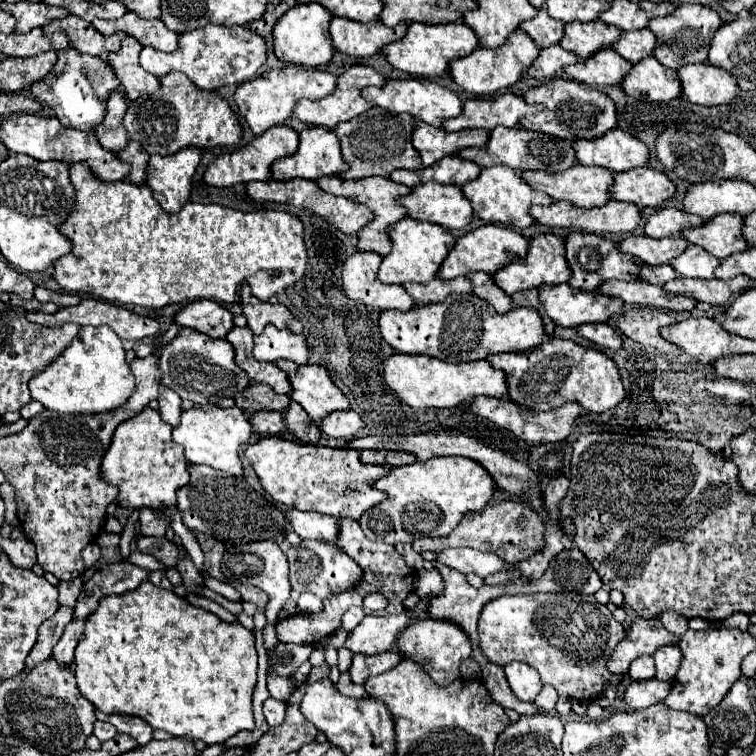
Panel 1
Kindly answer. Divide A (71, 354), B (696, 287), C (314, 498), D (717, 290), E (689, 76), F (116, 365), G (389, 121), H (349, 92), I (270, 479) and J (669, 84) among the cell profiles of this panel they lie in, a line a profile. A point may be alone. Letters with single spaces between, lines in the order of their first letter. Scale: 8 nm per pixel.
A F
B D
C I
E
G
H
J

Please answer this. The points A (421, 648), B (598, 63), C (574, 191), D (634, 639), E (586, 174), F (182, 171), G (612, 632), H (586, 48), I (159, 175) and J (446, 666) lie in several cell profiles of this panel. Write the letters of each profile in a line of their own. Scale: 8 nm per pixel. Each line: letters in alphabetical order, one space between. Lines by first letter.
A J
B
C E
D
F I
G
H

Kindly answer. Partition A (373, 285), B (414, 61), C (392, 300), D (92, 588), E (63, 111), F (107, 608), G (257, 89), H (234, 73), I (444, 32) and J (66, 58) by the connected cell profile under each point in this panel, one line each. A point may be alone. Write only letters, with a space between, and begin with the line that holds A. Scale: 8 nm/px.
A C
B I
D
E J
F
G
H

